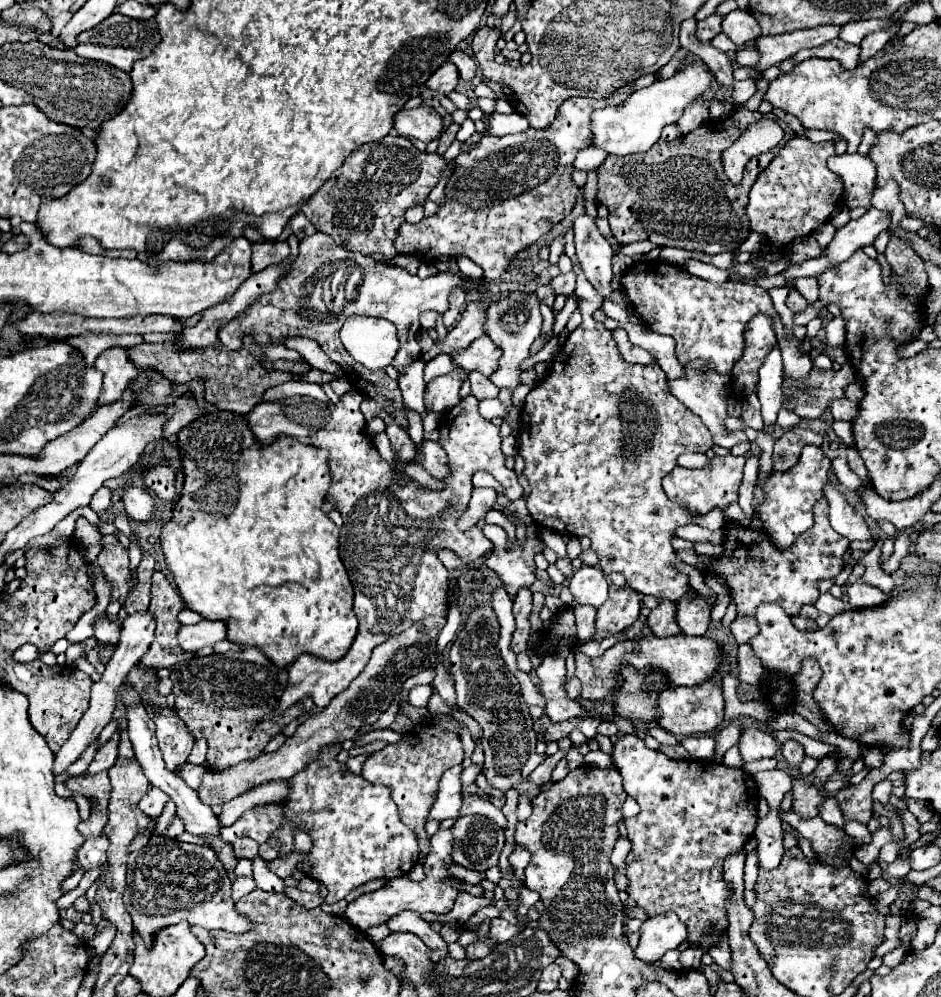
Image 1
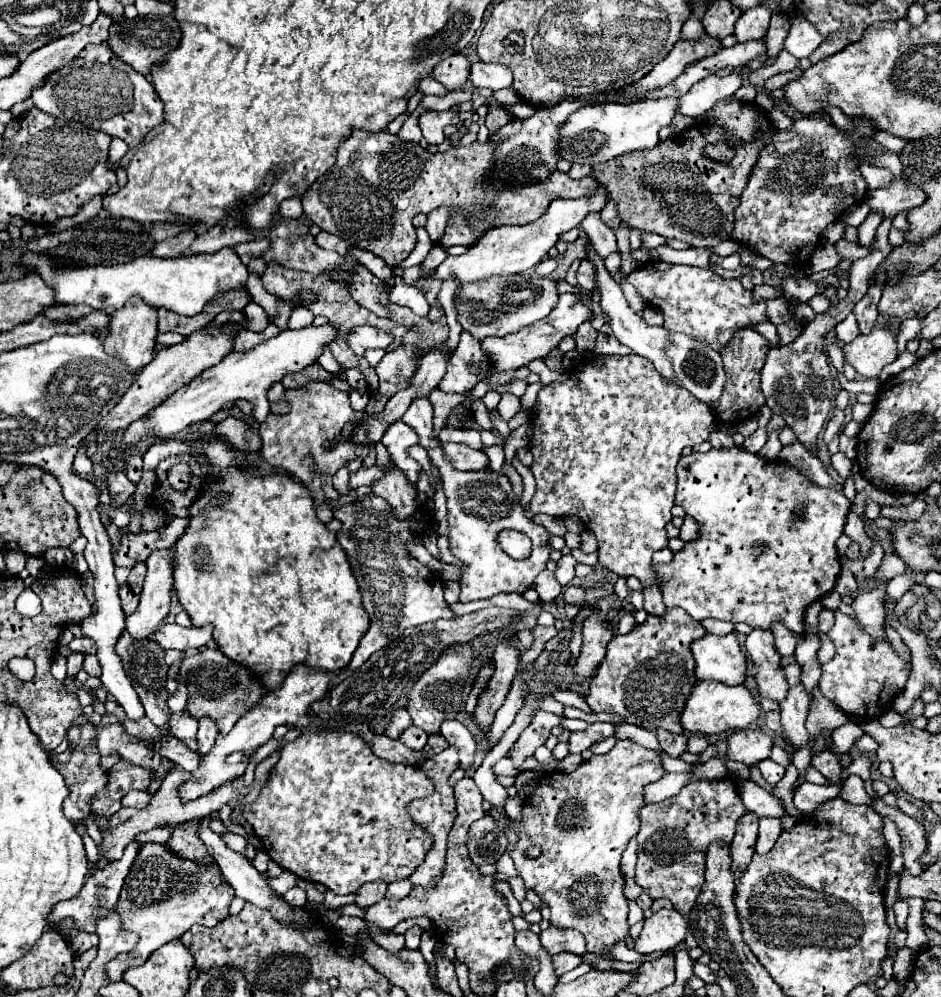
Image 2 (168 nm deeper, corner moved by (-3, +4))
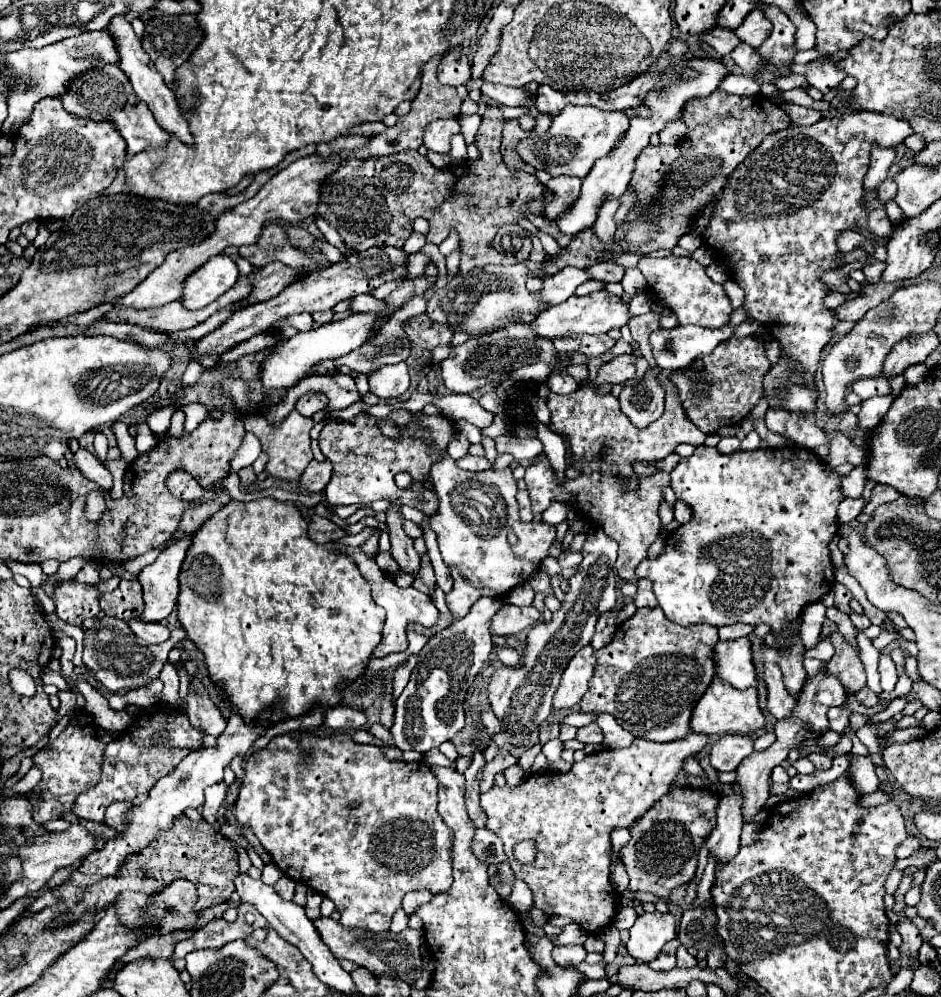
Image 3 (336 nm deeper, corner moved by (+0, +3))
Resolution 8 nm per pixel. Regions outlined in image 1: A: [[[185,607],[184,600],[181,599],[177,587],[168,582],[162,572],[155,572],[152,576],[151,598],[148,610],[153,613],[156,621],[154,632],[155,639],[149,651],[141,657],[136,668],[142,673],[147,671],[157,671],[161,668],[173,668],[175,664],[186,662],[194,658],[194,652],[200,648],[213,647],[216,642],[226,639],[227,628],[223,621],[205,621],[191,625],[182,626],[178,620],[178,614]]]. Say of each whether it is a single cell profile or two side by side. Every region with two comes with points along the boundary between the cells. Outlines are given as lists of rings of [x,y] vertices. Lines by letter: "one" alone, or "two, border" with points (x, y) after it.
A: two, border (181, 626), (176, 632), (178, 645), (183, 651), (193, 653)

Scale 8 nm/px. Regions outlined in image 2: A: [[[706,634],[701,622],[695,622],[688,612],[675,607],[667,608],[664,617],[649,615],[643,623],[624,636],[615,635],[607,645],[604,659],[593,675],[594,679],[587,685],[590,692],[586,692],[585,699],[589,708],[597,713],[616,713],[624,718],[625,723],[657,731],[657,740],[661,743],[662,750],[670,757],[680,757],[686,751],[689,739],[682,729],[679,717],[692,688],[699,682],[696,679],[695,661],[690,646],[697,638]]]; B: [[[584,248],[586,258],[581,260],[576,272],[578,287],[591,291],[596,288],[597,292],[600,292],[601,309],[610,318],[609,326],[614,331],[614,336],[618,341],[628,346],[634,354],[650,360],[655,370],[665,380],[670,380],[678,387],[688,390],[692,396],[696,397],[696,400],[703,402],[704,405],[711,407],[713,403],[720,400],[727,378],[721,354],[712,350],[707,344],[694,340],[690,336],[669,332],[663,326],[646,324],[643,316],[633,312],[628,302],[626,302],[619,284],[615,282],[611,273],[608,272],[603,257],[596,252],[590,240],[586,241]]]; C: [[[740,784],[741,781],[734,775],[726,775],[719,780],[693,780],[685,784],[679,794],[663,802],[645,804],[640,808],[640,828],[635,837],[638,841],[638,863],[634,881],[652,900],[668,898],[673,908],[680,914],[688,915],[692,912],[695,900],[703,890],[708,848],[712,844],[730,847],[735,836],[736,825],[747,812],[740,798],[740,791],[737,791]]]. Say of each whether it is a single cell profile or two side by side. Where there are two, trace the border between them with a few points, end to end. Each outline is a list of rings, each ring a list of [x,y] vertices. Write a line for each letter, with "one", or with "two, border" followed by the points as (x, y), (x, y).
A: two, border (657, 731), (660, 728), (664, 728), (669, 731), (684, 733)
B: two, border (585, 259), (591, 263), (593, 268), (596, 287)
C: one

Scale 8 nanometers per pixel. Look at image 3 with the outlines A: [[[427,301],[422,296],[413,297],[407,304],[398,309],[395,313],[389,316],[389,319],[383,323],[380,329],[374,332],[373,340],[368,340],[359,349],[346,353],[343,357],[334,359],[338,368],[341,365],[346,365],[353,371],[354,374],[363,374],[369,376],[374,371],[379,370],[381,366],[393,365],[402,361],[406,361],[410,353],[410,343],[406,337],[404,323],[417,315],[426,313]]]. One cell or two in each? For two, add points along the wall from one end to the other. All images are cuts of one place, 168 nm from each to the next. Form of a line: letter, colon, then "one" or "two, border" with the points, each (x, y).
A: one

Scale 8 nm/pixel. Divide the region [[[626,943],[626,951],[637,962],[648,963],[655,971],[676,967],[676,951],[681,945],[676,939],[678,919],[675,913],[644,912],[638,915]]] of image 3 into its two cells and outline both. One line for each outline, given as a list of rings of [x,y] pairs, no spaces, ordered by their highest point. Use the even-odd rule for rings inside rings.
[[[644,912],[638,915],[626,943],[626,951],[637,962],[651,963],[661,954],[667,942],[676,939],[678,919],[675,913]]]
[[[672,939],[672,941],[667,942],[663,946],[661,954],[649,963],[649,967],[658,972],[674,969],[676,967],[676,951],[680,945],[681,943],[677,939]]]

